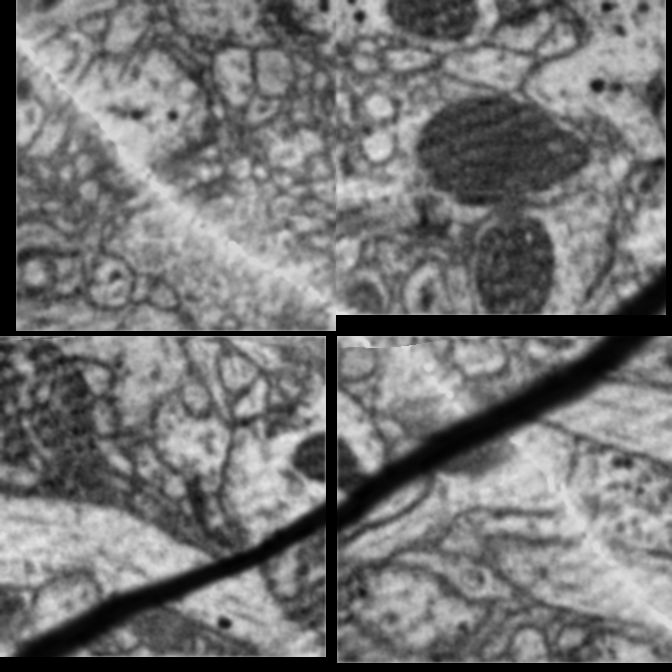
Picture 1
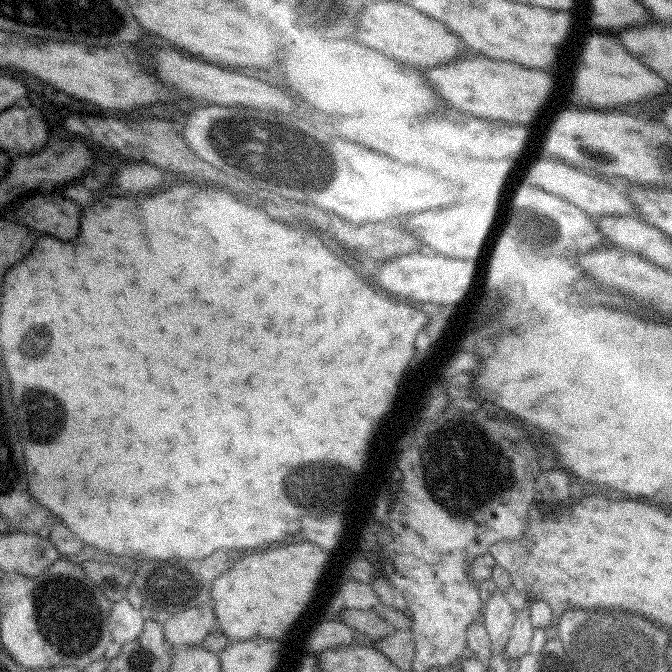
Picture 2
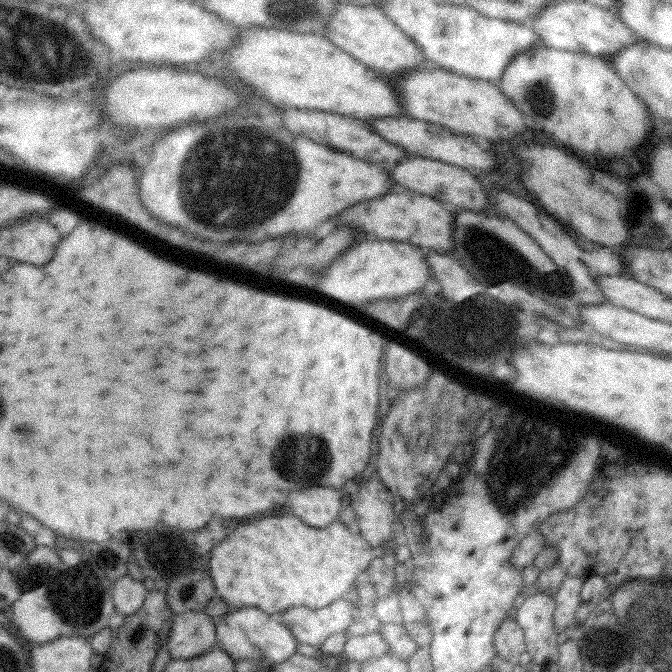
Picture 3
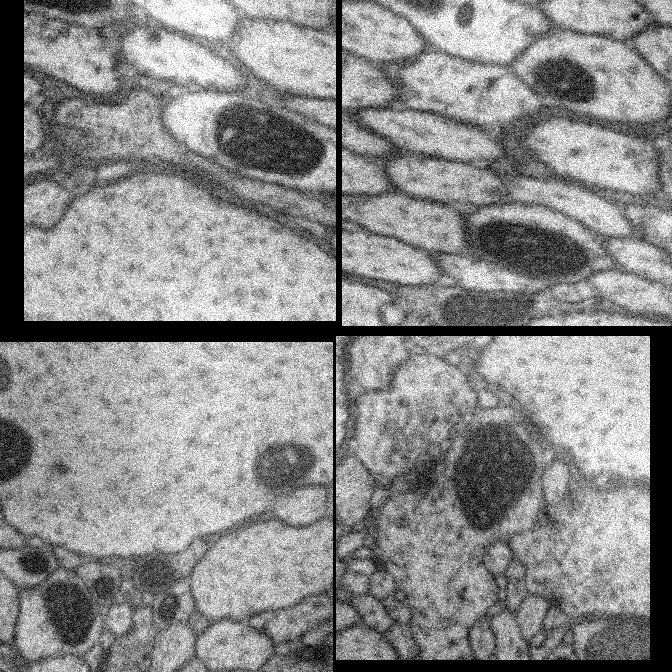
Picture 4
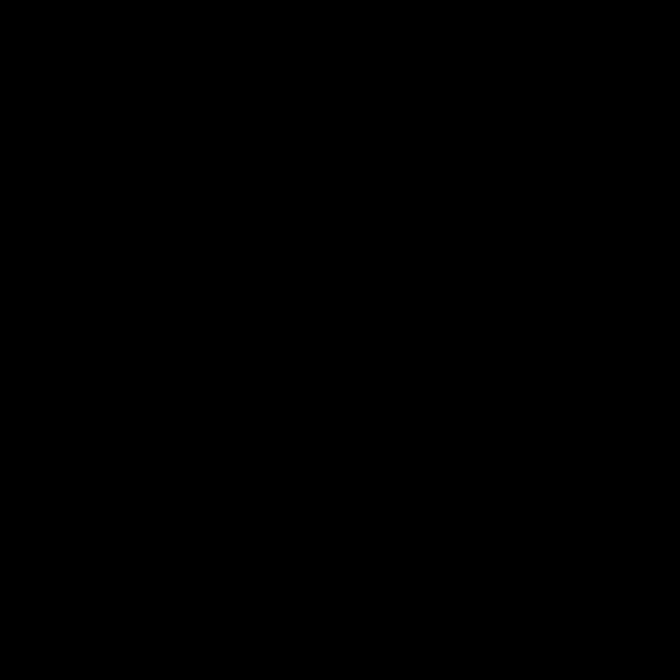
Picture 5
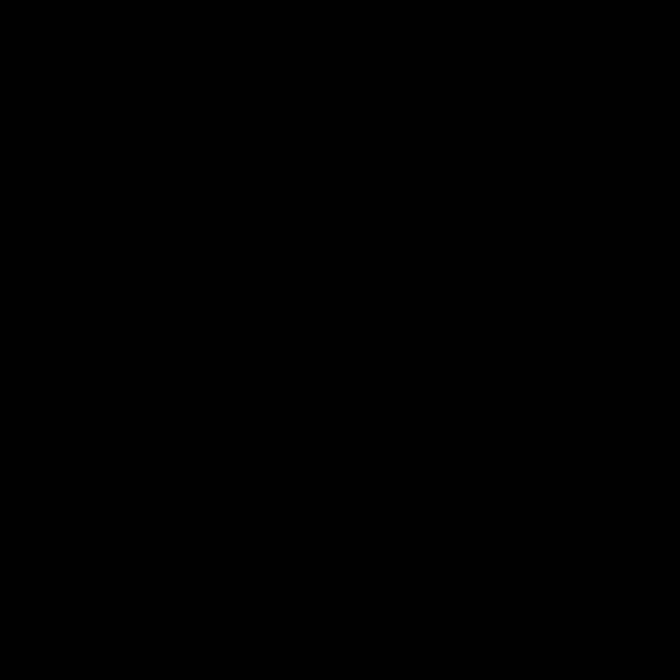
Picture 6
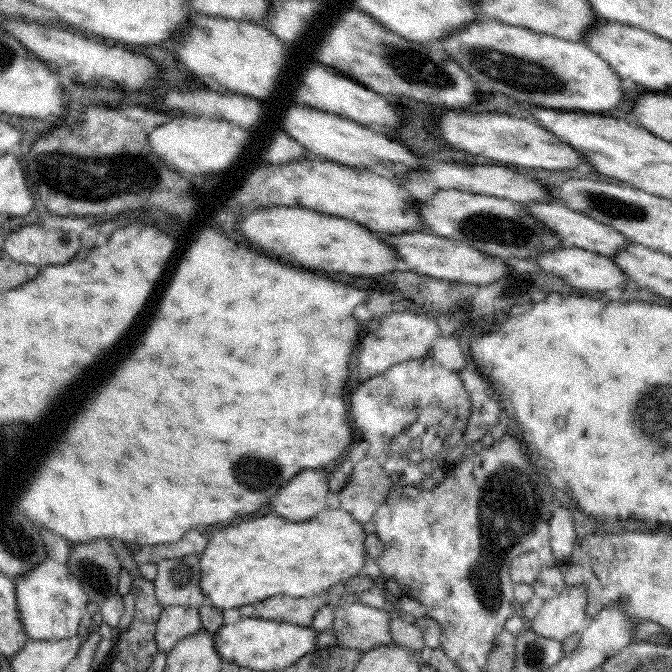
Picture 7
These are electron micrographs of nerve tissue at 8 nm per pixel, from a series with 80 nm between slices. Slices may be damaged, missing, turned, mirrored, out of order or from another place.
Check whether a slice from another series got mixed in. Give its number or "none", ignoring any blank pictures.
1

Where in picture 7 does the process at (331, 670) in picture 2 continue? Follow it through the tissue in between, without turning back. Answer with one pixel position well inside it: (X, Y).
(394, 671)

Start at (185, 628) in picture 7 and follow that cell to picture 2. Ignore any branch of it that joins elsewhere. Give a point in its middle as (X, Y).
(195, 667)

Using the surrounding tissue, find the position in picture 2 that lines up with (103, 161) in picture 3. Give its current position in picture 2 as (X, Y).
(128, 102)

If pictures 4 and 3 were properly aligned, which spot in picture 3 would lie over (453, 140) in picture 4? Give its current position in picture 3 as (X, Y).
(434, 142)

